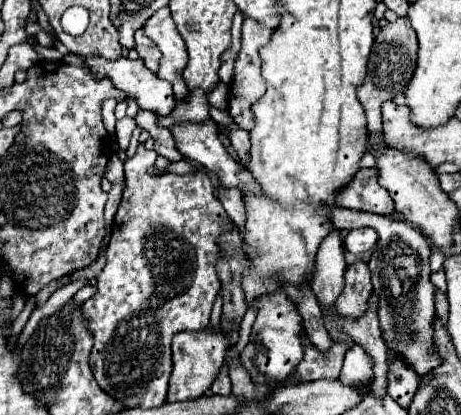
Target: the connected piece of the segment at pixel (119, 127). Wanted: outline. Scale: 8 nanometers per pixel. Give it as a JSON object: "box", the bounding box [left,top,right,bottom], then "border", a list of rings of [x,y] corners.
{"box":[115,116,136,143],"border":[[[125,116],[117,120],[115,126],[116,141],[120,143],[129,143],[132,133],[136,128],[136,122],[133,118]]]}

